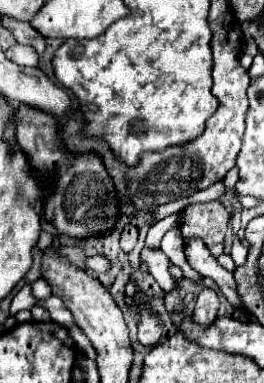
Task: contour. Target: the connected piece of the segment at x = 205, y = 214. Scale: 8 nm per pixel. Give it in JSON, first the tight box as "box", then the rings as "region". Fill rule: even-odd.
{"box":[181,203,231,257],"region":[[[193,203],[183,209],[181,219],[181,237],[183,241],[201,239],[213,257],[223,253],[223,239],[229,225],[231,213],[219,203]]]}

